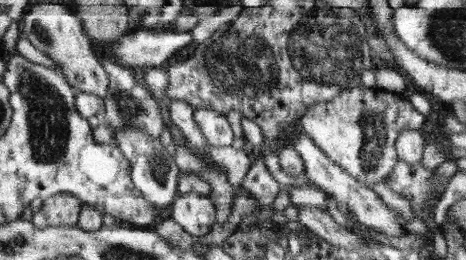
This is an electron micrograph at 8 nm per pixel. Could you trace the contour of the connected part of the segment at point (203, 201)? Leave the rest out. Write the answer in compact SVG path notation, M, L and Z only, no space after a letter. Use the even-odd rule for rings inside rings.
M190 192L181 194L173 203L171 219L195 238L206 236L217 224L217 207L210 197Z

